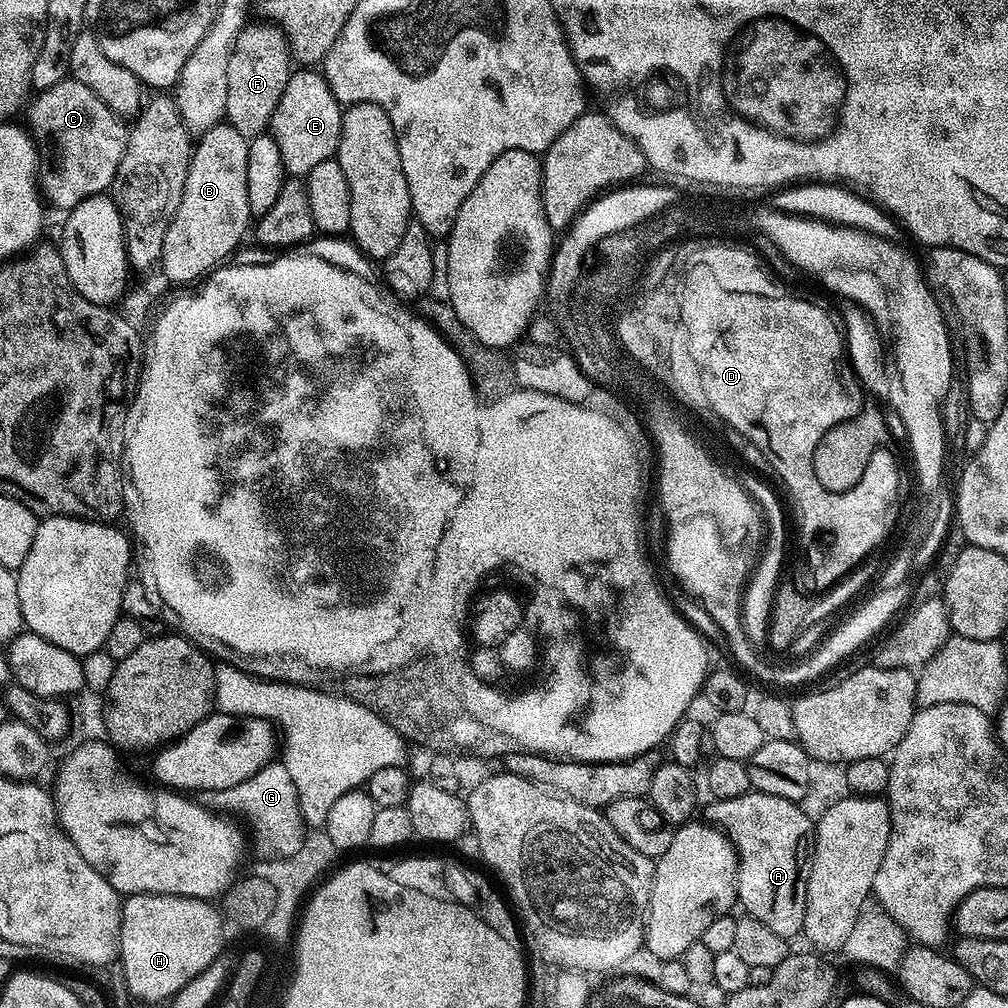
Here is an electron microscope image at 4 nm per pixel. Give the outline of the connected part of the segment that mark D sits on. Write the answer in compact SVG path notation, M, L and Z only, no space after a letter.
M700 268L697 272L691 272L688 275L688 289L684 292L684 321L686 322L686 334L692 335L692 352L694 354L694 362L702 370L702 382L708 387L708 397L713 406L719 413L740 428L740 432L748 432L751 440L756 440L759 448L764 448L764 452L768 456L772 456L772 465L782 473L782 479L788 480L790 486L791 503L796 503L796 508L800 511L800 516L804 519L805 533L821 532L828 540L832 540L836 544L839 552L844 552L845 558L852 557L853 554L865 555L866 548L876 548L880 544L880 539L888 532L888 507L896 500L896 491L900 488L902 480L901 469L898 468L892 472L893 457L877 454L873 457L872 462L865 468L861 480L856 486L844 493L827 492L818 484L818 480L812 473L812 459L814 458L815 447L823 435L826 434L834 426L839 423L846 422L847 419L854 418L861 409L862 385L856 379L855 372L851 367L844 366L844 369L836 368L846 356L846 340L842 335L841 329L834 321L828 317L828 312L824 308L819 308L816 304L811 304L808 300L800 300L792 295L788 300L756 300L756 296L735 296L733 292L723 292L716 280L712 280L712 272L708 272L708 268Z

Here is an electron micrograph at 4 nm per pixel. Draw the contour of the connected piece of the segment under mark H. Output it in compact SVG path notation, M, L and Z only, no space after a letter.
M144 892L120 905L120 950L128 994L133 1001L168 1002L225 951L224 917L215 903L189 896Z

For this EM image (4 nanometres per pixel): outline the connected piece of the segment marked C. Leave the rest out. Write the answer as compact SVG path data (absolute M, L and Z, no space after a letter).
M71 78L44 92L36 92L27 108L31 131L37 137L44 136L44 144L48 147L42 168L42 192L47 203L51 207L53 204L56 208L71 210L86 198L107 193L128 141L129 125L122 116L102 102L90 86L82 86L82 82Z

